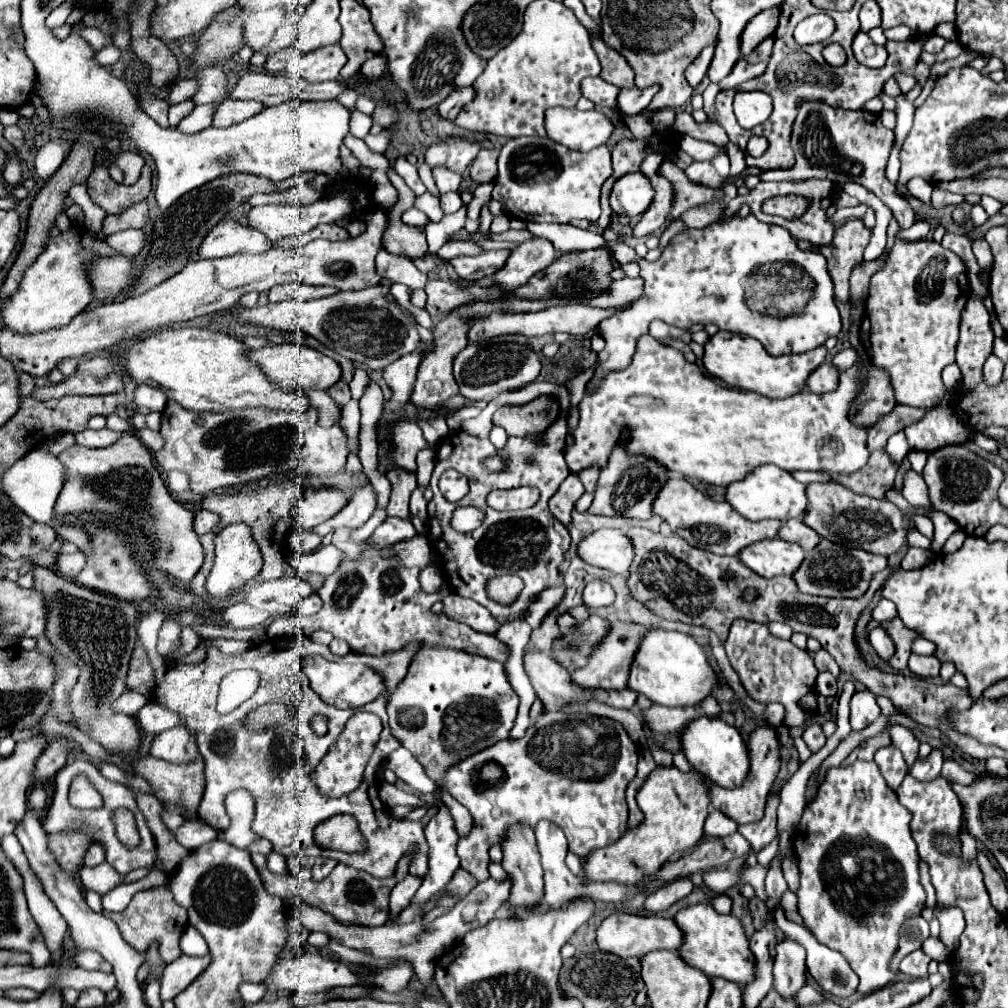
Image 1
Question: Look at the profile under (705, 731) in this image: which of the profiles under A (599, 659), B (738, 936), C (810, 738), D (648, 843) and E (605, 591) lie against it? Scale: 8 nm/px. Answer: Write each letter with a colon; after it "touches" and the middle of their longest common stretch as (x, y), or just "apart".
A: apart
B: apart
C: apart
D: touches (702, 774)
E: apart

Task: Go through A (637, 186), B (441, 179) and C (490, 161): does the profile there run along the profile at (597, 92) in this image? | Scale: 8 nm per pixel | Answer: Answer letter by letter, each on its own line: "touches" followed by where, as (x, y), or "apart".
A: apart
B: apart
C: apart

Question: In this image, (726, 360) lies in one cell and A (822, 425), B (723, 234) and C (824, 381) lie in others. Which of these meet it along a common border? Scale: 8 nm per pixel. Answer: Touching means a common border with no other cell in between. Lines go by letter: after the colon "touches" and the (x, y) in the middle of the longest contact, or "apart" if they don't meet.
A: touches (750, 390)
B: touches (764, 346)
C: touches (813, 371)

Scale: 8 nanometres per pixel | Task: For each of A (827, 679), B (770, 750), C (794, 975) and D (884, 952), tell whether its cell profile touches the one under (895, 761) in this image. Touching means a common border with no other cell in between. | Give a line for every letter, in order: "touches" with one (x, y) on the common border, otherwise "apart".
A: apart
B: apart
C: apart
D: touches (882, 776)

